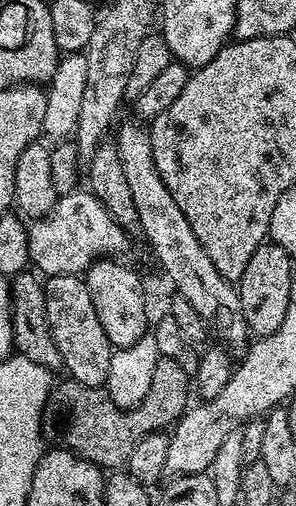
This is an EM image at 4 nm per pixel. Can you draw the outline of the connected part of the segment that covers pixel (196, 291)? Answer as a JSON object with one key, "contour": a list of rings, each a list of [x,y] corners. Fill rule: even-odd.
{"contour":[[[142,121],[118,123],[113,134],[117,152],[121,156],[121,168],[125,172],[125,181],[133,195],[133,208],[137,208],[137,220],[142,237],[147,237],[155,258],[161,269],[167,273],[169,281],[175,285],[175,294],[185,296],[197,316],[209,327],[224,347],[246,347],[249,342],[249,331],[245,324],[245,312],[241,312],[241,296],[236,283],[231,282],[217,268],[213,268],[213,260],[209,260],[209,252],[201,248],[201,240],[193,236],[193,228],[189,228],[189,220],[185,220],[185,212],[177,208],[177,200],[165,188],[165,180],[161,180],[157,166],[153,160],[151,135]]]}

